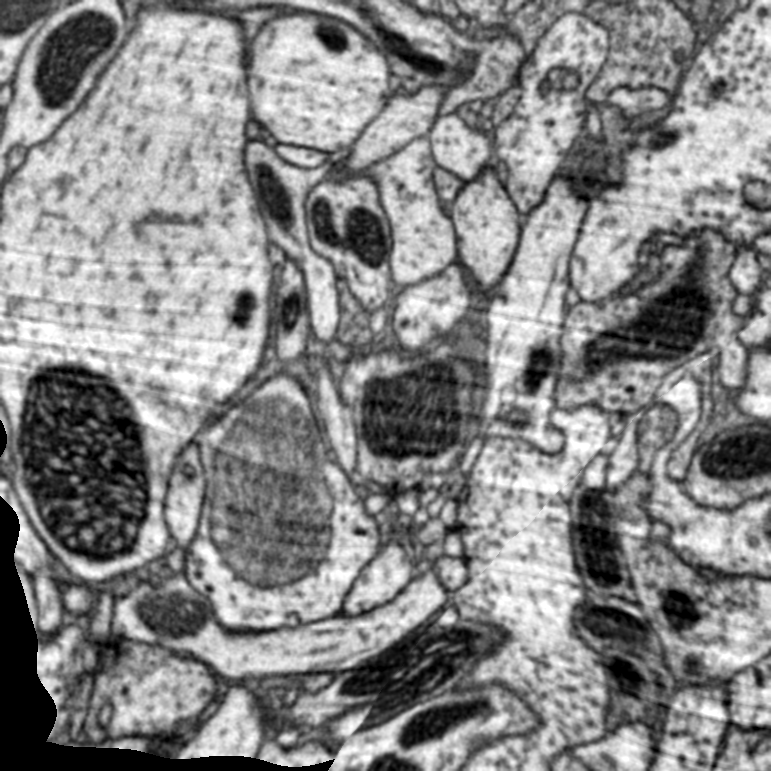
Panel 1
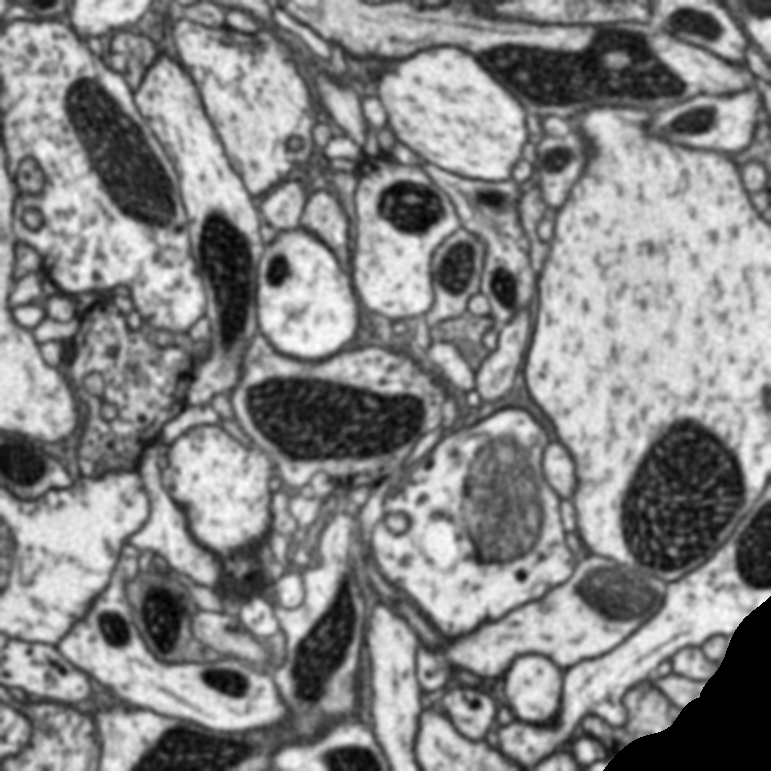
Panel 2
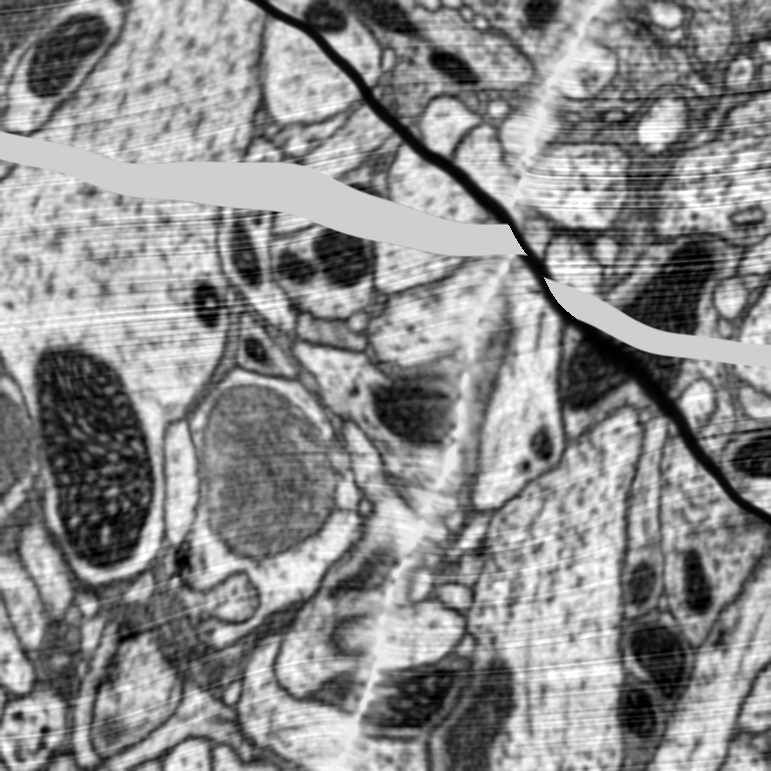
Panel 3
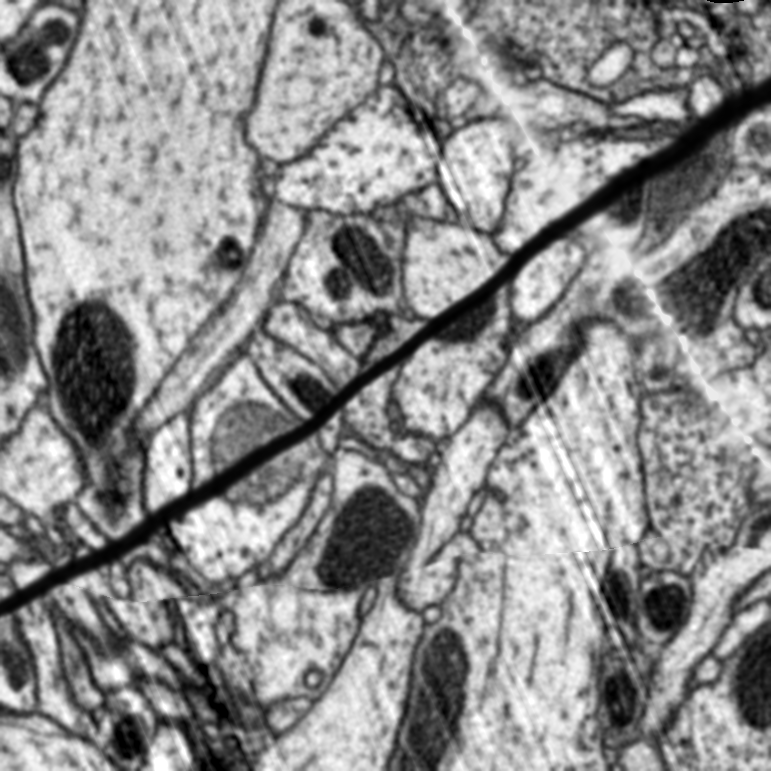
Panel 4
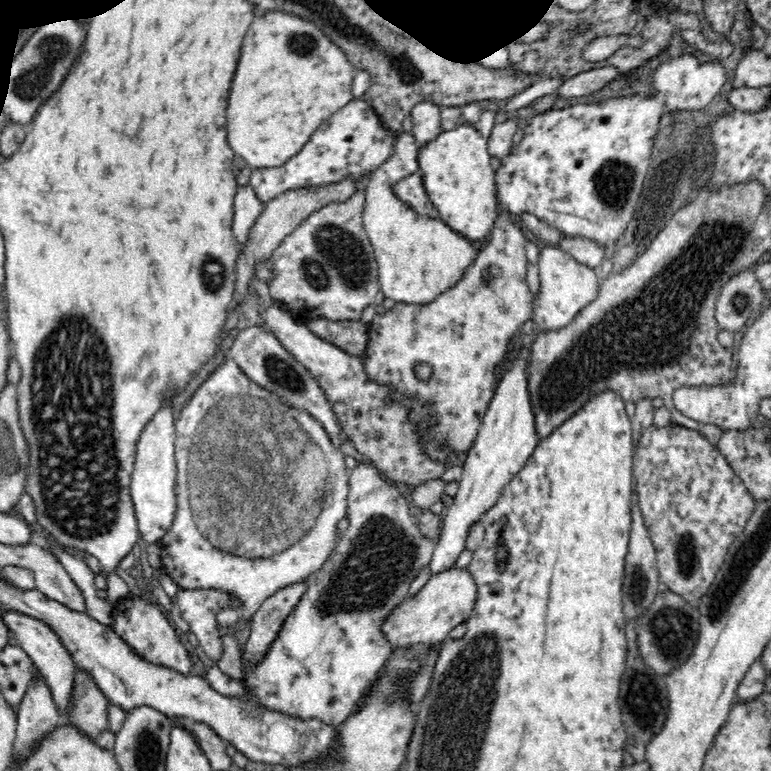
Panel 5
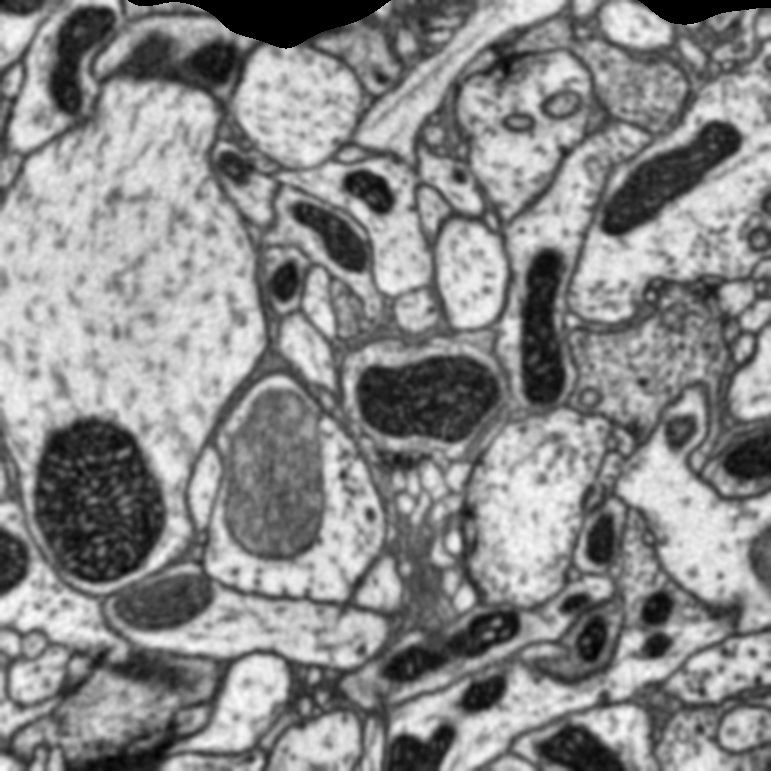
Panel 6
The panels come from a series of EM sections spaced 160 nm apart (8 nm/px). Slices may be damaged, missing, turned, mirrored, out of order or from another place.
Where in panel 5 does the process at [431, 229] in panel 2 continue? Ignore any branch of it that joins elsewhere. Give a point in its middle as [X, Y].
[420, 257]

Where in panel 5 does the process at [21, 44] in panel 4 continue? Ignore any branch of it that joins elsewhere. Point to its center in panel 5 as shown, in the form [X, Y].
[37, 72]

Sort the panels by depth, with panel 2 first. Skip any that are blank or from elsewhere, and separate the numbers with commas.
2, 6, 1, 3, 5, 4

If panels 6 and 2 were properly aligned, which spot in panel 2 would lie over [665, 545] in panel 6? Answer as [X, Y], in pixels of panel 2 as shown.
[92, 549]

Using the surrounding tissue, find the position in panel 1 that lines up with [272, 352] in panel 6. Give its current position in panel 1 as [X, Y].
[277, 373]

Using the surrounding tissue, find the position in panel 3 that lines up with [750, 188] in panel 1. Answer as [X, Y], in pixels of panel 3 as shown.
[738, 218]

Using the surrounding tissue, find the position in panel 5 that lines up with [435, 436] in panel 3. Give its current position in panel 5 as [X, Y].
[428, 433]

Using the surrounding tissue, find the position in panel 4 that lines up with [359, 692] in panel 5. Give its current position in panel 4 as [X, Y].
[343, 664]

